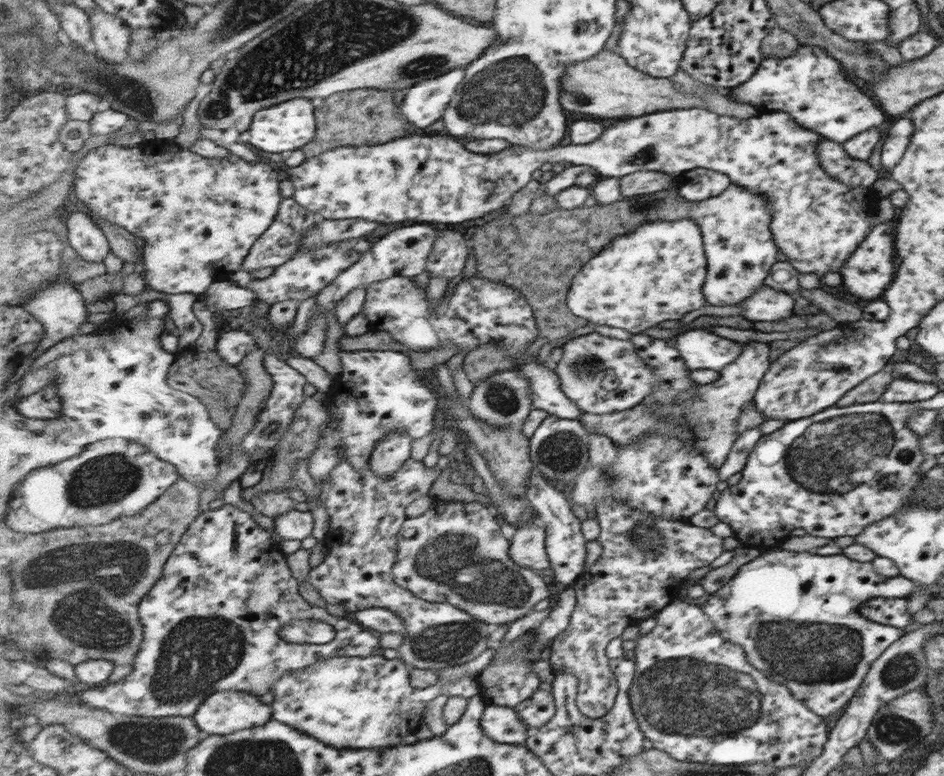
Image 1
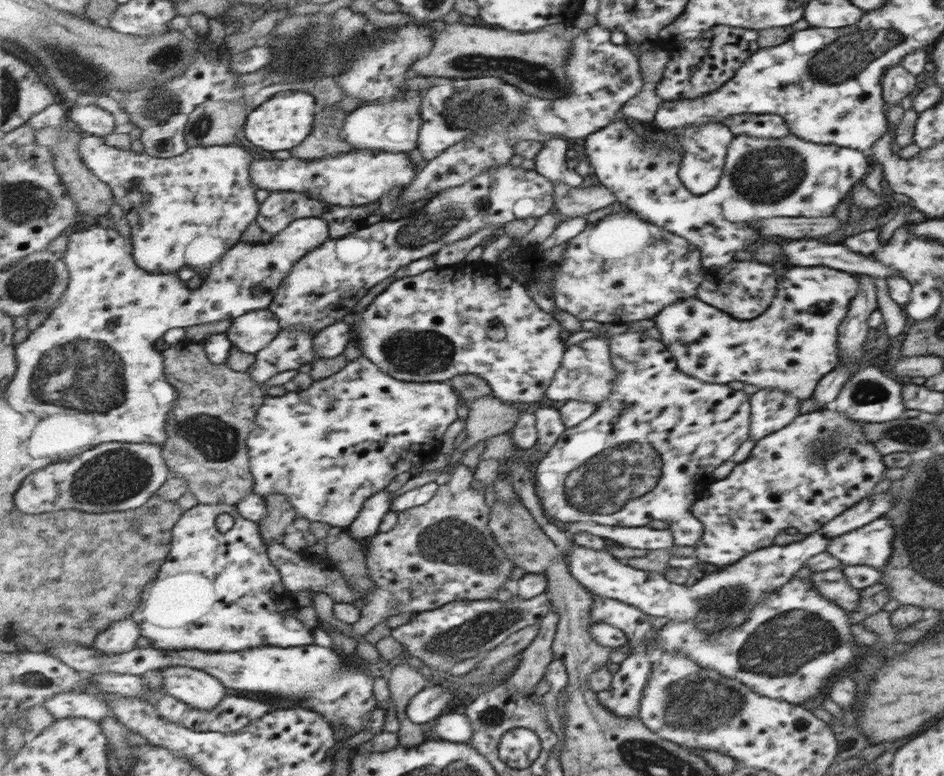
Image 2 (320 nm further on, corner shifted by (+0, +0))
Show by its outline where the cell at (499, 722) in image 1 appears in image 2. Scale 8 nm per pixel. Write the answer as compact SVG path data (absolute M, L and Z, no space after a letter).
M447 713L433 721L433 724L425 724L425 739L451 740L451 742L466 743L473 738L473 727L465 713Z

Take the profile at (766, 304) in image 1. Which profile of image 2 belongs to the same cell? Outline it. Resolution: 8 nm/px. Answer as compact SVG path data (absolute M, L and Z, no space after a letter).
M753 260L731 262L725 268L707 269L706 273L705 280L697 286L695 298L713 308L718 308L721 312L726 312L728 317L736 320L752 320L759 316L773 300L779 280L771 266Z

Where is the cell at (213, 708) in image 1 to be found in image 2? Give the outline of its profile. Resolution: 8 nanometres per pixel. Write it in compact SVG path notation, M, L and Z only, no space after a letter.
M189 666L167 667L162 670L166 694L189 705L191 709L210 711L227 694L221 679Z

